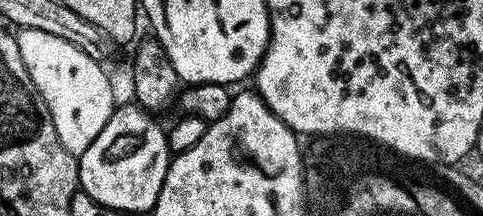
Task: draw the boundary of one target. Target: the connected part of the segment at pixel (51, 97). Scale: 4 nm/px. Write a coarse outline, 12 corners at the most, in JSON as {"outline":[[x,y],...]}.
{"outline":[[20,29],[23,72],[62,147],[98,139],[118,98],[105,66],[47,31]]}

